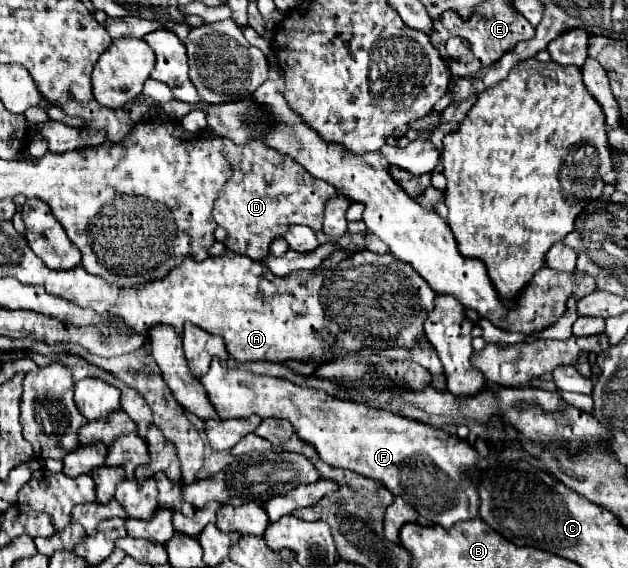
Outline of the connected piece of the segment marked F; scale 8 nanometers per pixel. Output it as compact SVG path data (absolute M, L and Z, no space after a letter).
M217 358L201 378L201 384L221 418L249 418L257 414L261 418L289 420L299 438L315 446L323 462L381 480L395 496L405 498L421 516L435 524L451 528L459 520L477 518L477 450L467 440L387 410L369 410L329 396L323 390L297 386L283 378L257 376L243 368L225 370Z

